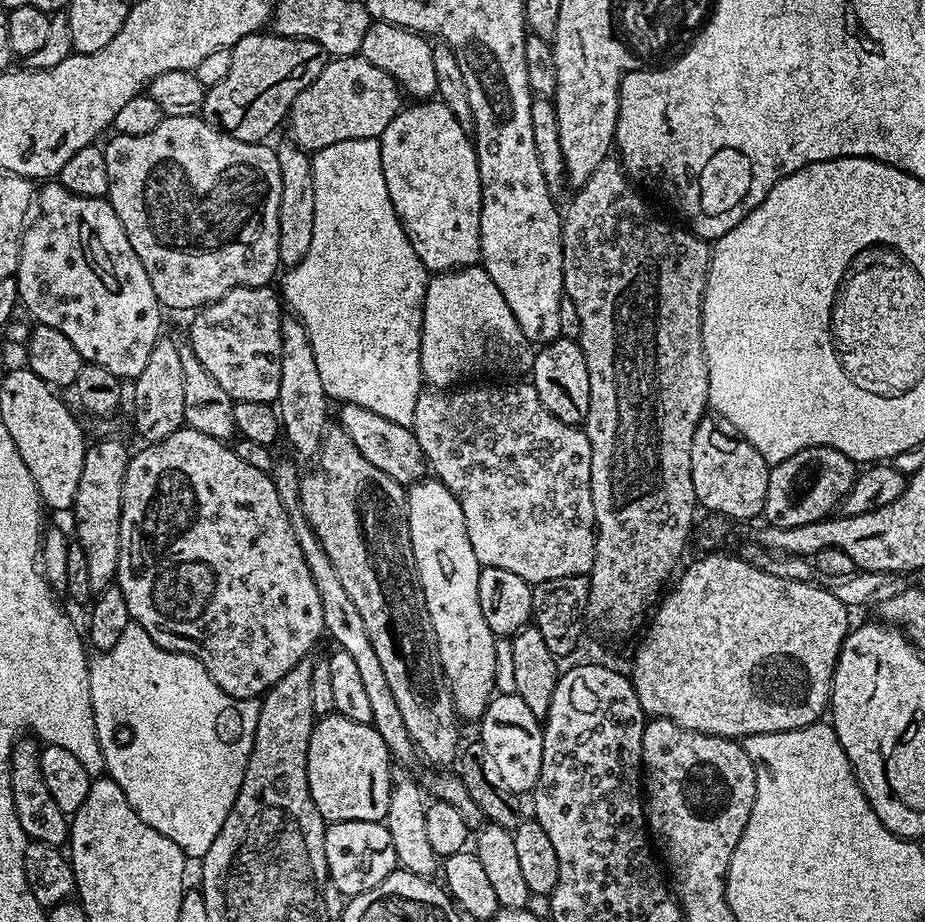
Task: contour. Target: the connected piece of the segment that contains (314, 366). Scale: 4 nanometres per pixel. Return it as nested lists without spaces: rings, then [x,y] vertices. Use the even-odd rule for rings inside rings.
[[[288,314],[281,319],[282,370],[281,386],[278,390],[279,427],[288,435],[292,448],[300,456],[315,457],[320,451],[324,433],[330,427],[328,421],[329,397],[322,390],[322,378],[318,374],[318,362],[314,362],[314,350],[306,334],[304,324]]]

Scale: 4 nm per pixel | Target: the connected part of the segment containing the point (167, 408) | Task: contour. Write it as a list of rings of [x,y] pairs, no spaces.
[[[168,334],[156,340],[150,352],[149,361],[140,375],[133,379],[134,384],[134,426],[145,443],[156,443],[166,439],[180,427],[185,416],[183,397],[183,371],[181,347]]]

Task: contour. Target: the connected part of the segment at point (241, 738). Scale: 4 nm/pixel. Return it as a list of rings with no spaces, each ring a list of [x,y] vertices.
[[[135,622],[128,624],[126,630],[122,630],[122,638],[114,642],[114,646],[103,649],[100,656],[91,661],[88,666],[90,674],[90,702],[94,710],[94,726],[96,727],[96,737],[100,743],[100,749],[104,755],[104,767],[107,775],[118,786],[122,786],[122,794],[126,794],[126,802],[158,834],[166,834],[170,842],[174,842],[184,852],[185,857],[203,858],[206,850],[218,838],[218,830],[222,830],[222,822],[230,814],[230,810],[236,801],[238,790],[242,786],[242,778],[246,774],[248,765],[248,755],[254,746],[254,730],[258,726],[258,714],[260,713],[260,700],[235,700],[230,694],[226,694],[210,678],[208,667],[205,666],[197,656],[192,656],[188,652],[169,652],[154,639],[153,633],[147,632],[143,626]]]

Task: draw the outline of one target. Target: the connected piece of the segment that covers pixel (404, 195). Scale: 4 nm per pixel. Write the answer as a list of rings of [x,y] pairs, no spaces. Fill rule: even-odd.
[[[432,98],[427,102],[412,102],[412,105],[401,107],[400,112],[386,126],[386,130],[378,137],[380,141],[380,153],[382,154],[382,174],[386,178],[386,190],[390,190],[390,202],[400,219],[400,225],[404,227],[404,233],[410,238],[418,258],[428,269],[429,273],[439,274],[450,272],[458,268],[466,268],[475,265],[481,259],[480,254],[480,211],[482,210],[482,190],[480,189],[480,171],[476,161],[476,146],[470,139],[469,133],[462,130],[458,118],[450,114],[450,110],[445,104],[441,104],[439,99]]]

